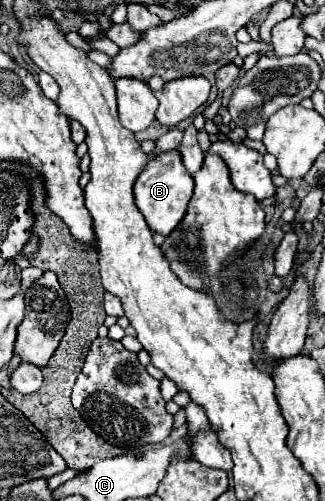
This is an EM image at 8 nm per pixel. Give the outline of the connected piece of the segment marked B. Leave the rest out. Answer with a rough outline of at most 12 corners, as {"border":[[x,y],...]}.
{"border":[[177,151],[151,155],[133,185],[151,231],[169,235],[193,177]]}

